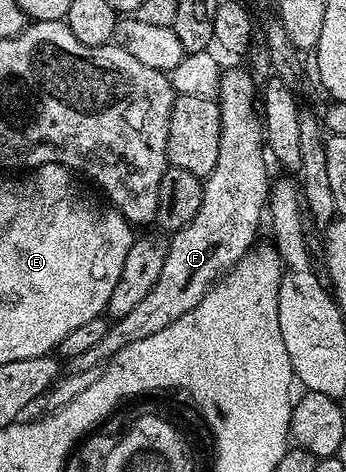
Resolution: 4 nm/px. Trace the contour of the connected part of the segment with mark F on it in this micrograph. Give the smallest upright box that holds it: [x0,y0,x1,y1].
[68,69,271,373]

